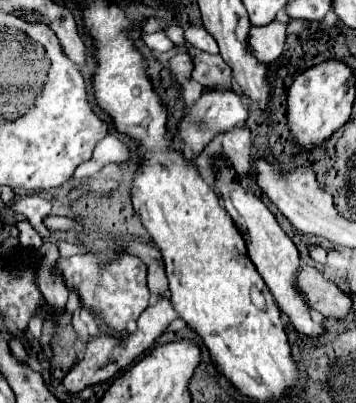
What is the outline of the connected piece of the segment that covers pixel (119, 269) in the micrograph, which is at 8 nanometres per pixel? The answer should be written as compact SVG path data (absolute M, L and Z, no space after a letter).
M85 253L79 257L59 257L55 263L55 275L63 277L63 283L69 291L75 291L79 297L79 305L89 309L91 313L99 313L99 317L105 321L109 331L113 333L125 333L129 319L139 319L139 315L149 307L149 287L145 283L147 279L147 267L137 255L113 255L111 259L103 261L95 253Z

